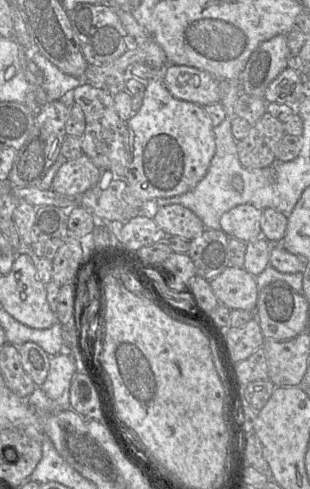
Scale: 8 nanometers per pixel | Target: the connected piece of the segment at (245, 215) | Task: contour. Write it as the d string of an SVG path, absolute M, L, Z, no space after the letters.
M241 204L221 216L221 230L230 238L244 243L262 236L263 210L252 204Z

